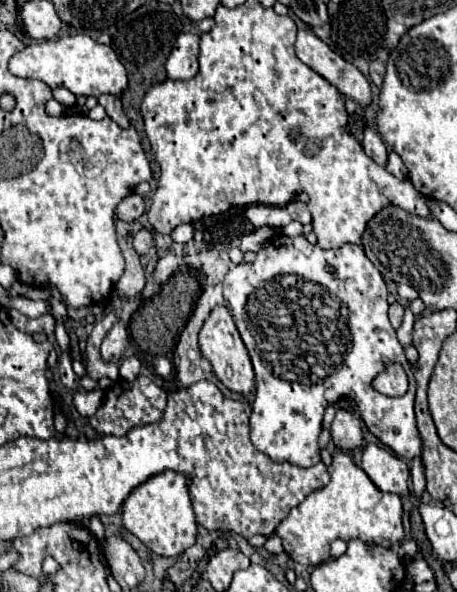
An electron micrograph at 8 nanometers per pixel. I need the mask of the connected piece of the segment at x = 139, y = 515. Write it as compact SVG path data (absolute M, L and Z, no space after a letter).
M167 470L135 486L121 508L123 526L133 532L147 548L165 558L177 558L185 548L195 544L197 520L189 498L189 478L181 472Z

